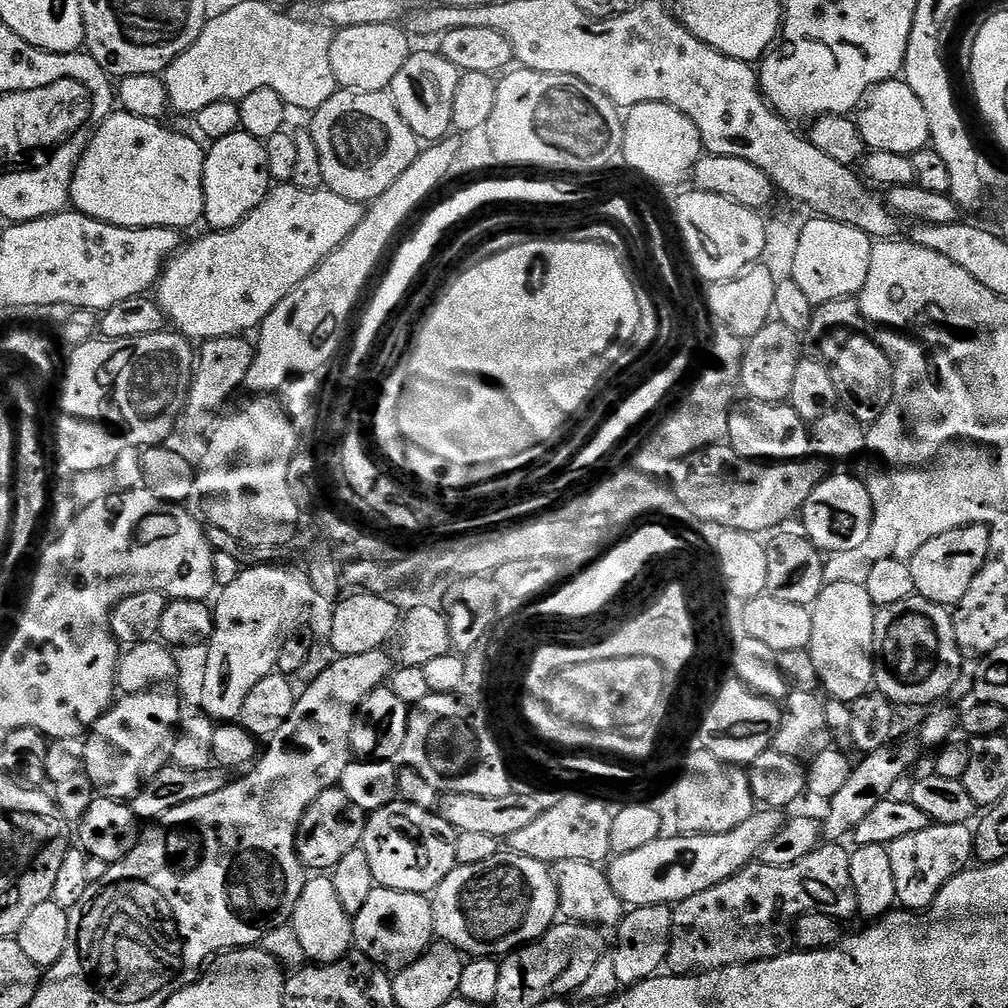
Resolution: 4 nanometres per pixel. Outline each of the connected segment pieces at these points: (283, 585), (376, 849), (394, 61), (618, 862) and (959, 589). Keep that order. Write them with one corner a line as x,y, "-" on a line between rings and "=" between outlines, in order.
259,564
256,568
244,568
230,582
230,586
220,588
215,597
214,615
216,629
212,631
212,639
207,645
208,661
204,664
204,681
200,684
200,704
203,715
214,722
239,721
242,705
246,698
262,678
276,672
278,654
282,654
282,646
286,638
294,634
305,623
312,603
317,603
318,597
314,586
310,586
310,578
303,567
288,568
279,564
=
393,802
368,816
362,847
379,887
413,892
423,896
435,892
442,878
446,878
446,874
450,874
450,870
456,868
456,834
456,829
451,828
435,811
427,812
418,806
=
389,22
382,26
350,26
341,28
332,37
330,66
337,85
344,90
382,92
392,87
394,74
406,66
410,55
410,36
403,27
=
757,810
752,813
750,818
746,818
746,822
742,822
742,826
722,834
710,834
709,836
662,834
654,842
650,842
650,846
641,846
639,850
613,855
606,868
608,881
614,894
618,894
620,901
629,909
658,906
659,904
669,906
681,904
686,898
694,898
694,894
698,894
702,890
710,890
748,867
759,857
760,848
766,846
766,842
770,842
770,838
774,838
774,834
778,834
778,830
782,830
785,821
786,816
783,811
=
975,524
950,530
950,534
938,534
938,538
930,538
930,542
926,542
926,546
922,546
922,550
918,550
910,561
916,595
935,604
955,606
962,594
966,594
970,582
974,582
974,574
982,570
986,554
990,554
991,533
989,525

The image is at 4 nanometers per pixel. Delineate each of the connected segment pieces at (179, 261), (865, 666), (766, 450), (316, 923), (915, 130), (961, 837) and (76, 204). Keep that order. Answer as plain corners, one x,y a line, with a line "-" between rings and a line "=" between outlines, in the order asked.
290,182
287,184
276,184
269,191
265,200
258,205
251,214
245,218
238,226
233,228
225,228
223,230
212,230
201,240
196,240
193,244
185,243
180,251
164,265
164,271
160,273
159,280
156,281
154,289
154,299
159,302
164,311
167,323
171,325
180,335
188,337
193,342
203,342
205,340
213,340
214,338
222,338
223,336
238,336
248,334
248,331
259,329
260,324
270,314
270,310
274,310
274,306
278,306
278,302
282,302
282,298
286,298
286,294
290,294
290,290
298,288
305,278
324,261
330,253
338,250
338,246
342,246
342,242
346,242
346,238
350,234
354,234
354,230
358,230
358,222
362,222
366,208
363,204
356,204
350,198
342,198
342,194
334,194
324,188
318,190
302,190
298,186
294,186
=
825,584
822,594
811,605
814,634
807,648
813,656
820,679
820,688
834,700
851,702
869,693
874,684
872,651
874,650
874,622
878,611
870,602
862,584
=
748,400
737,403
730,414
727,443
740,456
757,462
803,460
812,452
809,425
802,418
798,418
798,414
787,402
767,404
=
316,874
305,883
303,890
300,891
290,927
294,930
294,934
298,934
298,943
302,945
302,950
306,950
308,960
313,965
319,966
332,964
353,951
352,922
353,917
348,916
346,910
342,908
342,901
338,898
337,891
334,890
331,875
=
903,78
887,80
872,89
859,109
855,122
865,145
873,152
889,152
912,157
918,150
929,147
932,139
926,109
922,107
922,101
914,95
914,90
910,90
=
932,824
929,827
906,834
906,838
898,838
894,843
887,845
888,853
890,854
890,867
894,869
894,890
896,891
896,899
899,907
904,910
914,912
922,912
925,908
929,908
932,903
938,898
938,894
942,890
942,886
946,886
946,882
954,879
959,872
965,871
973,863
974,860
974,832
968,824
=
114,110
97,128
88,148
76,163
70,204
83,216
123,228
175,228
185,230
204,220
204,157
199,139
191,140
158,120

